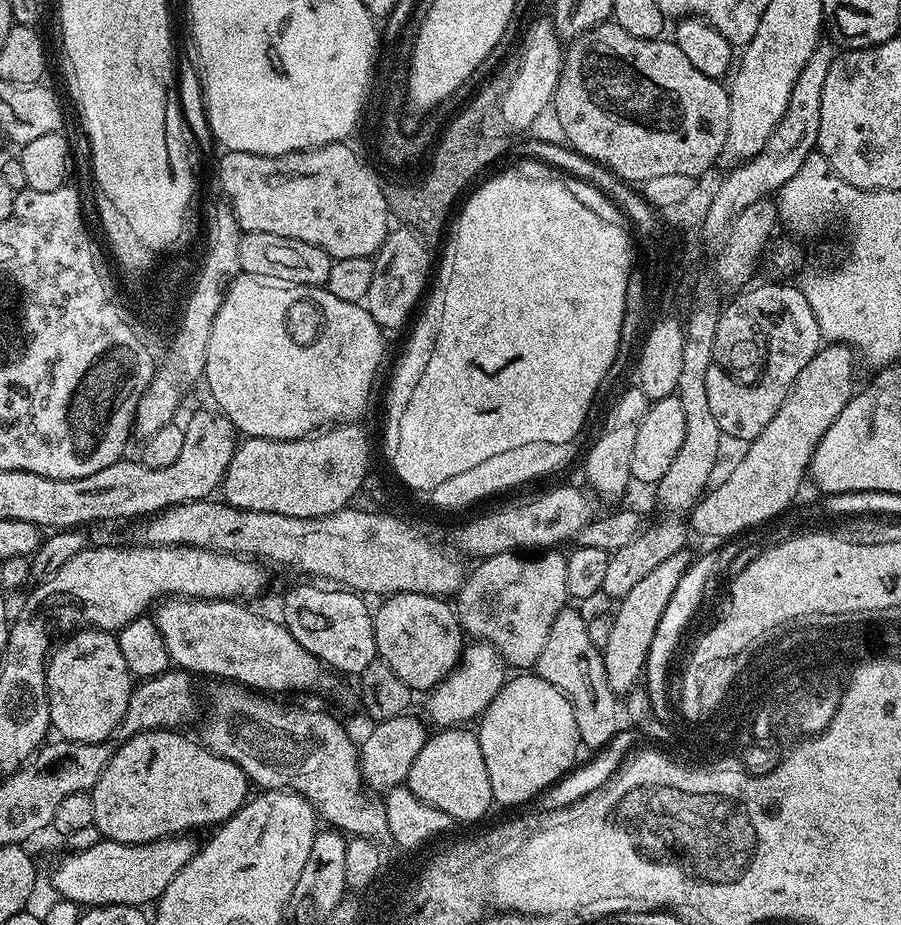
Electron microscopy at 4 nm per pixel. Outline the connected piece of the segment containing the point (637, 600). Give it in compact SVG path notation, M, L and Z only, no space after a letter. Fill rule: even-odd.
M687 551L666 558L655 570L650 570L642 582L631 588L630 594L619 597L616 616L611 617L610 638L602 650L606 666L606 682L610 682L610 690L618 698L624 698L628 692L634 691L645 675L644 667L650 654L650 642L654 642L658 622L662 621L663 611L670 601L670 596L678 587L678 582L690 565Z

